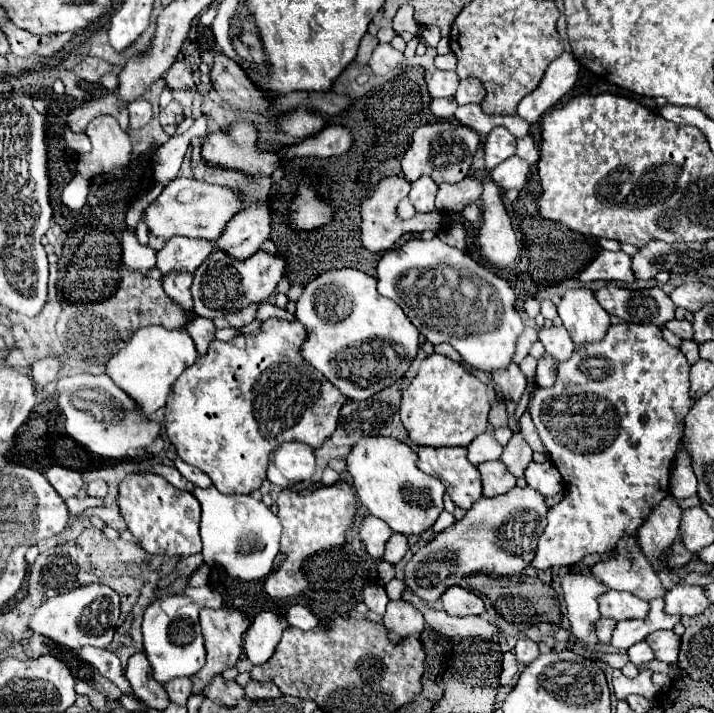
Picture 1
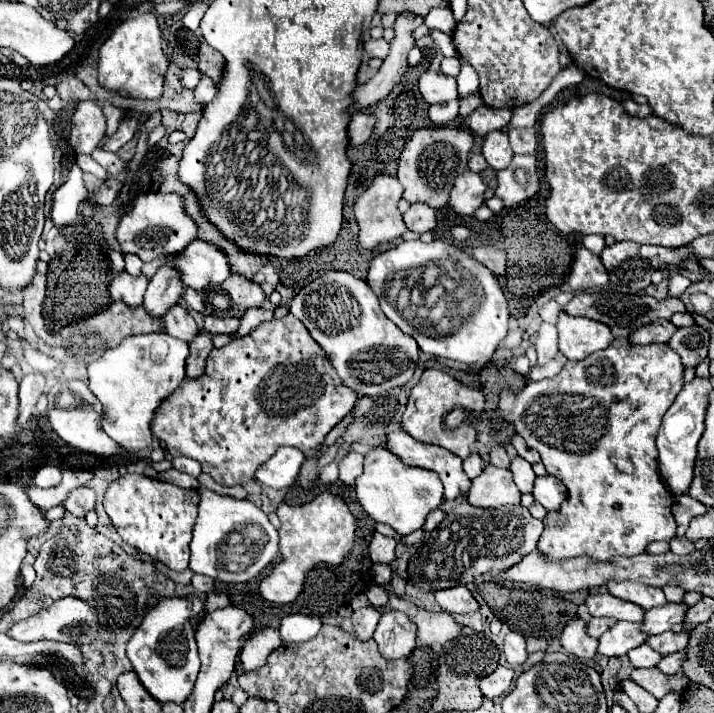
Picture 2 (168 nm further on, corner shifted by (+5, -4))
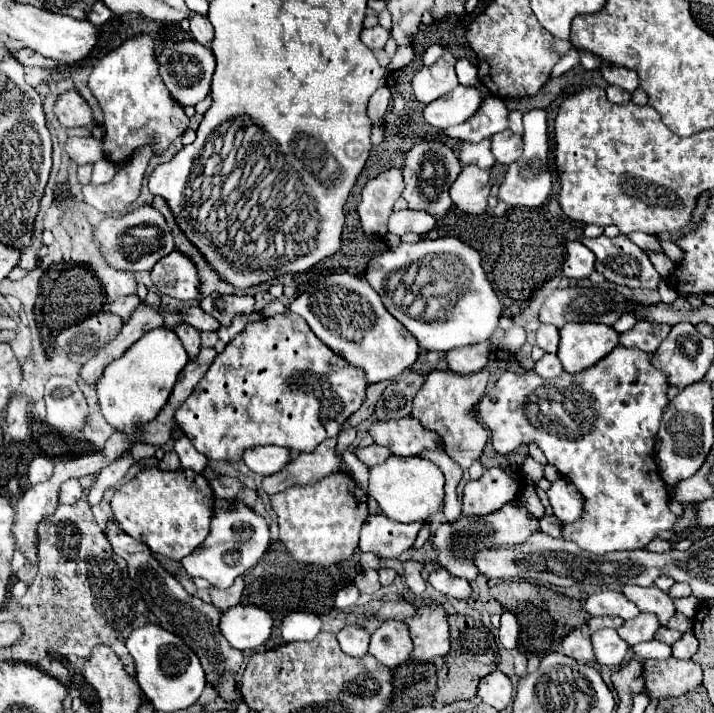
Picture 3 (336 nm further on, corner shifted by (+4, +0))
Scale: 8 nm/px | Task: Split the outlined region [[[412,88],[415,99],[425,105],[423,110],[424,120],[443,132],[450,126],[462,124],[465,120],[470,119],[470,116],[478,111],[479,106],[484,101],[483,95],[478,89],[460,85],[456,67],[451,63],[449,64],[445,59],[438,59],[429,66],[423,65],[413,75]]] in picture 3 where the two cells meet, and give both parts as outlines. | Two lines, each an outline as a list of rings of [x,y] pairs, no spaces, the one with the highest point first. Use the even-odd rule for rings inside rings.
[[[438,59],[429,66],[423,65],[412,79],[415,99],[423,105],[438,100],[459,85],[456,67],[445,59]]]
[[[456,86],[452,92],[425,105],[424,120],[432,127],[445,129],[470,119],[484,101],[482,93],[474,87]]]

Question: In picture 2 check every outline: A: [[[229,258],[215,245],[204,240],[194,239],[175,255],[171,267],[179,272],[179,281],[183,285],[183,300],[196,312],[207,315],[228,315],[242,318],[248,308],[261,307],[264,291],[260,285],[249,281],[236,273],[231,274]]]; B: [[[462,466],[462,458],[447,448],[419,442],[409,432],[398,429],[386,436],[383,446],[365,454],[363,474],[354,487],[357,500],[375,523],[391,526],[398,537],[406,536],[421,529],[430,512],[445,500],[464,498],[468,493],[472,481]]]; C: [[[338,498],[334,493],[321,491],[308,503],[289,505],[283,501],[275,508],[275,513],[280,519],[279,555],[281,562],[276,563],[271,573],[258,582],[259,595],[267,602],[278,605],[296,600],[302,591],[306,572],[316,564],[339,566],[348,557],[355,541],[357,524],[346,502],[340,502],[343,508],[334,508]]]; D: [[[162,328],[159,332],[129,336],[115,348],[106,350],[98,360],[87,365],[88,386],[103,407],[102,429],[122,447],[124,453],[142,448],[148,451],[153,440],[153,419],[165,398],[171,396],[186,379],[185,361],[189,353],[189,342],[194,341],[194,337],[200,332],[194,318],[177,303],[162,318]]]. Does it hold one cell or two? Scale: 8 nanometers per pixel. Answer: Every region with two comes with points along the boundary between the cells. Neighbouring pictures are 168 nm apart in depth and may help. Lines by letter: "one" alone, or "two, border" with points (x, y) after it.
A: two, border (231, 274), (216, 286), (209, 286), (205, 290), (185, 289)
B: two, border (382, 447), (389, 449), (407, 465), (432, 470), (441, 482), (444, 500)
C: one
D: two, border (163, 330), (176, 337), (188, 343)

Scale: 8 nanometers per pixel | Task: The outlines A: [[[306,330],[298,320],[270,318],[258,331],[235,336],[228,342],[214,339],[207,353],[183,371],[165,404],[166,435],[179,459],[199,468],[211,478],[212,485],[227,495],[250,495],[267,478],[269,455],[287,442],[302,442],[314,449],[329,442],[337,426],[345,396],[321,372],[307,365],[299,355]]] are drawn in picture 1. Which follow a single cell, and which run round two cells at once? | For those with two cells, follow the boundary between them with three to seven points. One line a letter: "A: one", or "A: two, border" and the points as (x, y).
A: one

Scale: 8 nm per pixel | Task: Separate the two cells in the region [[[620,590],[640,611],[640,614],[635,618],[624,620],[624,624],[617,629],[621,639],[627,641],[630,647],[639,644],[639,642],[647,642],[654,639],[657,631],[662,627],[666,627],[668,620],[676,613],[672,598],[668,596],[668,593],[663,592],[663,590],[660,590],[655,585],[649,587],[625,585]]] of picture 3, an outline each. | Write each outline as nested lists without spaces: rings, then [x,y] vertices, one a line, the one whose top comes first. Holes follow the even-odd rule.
[[[625,585],[620,590],[640,612],[656,614],[662,627],[666,627],[668,620],[676,613],[672,598],[655,585],[649,587]]]
[[[640,612],[635,618],[624,621],[624,624],[617,629],[617,633],[622,640],[627,641],[630,647],[639,644],[639,642],[654,639],[657,631],[662,628],[656,614],[652,612]]]

